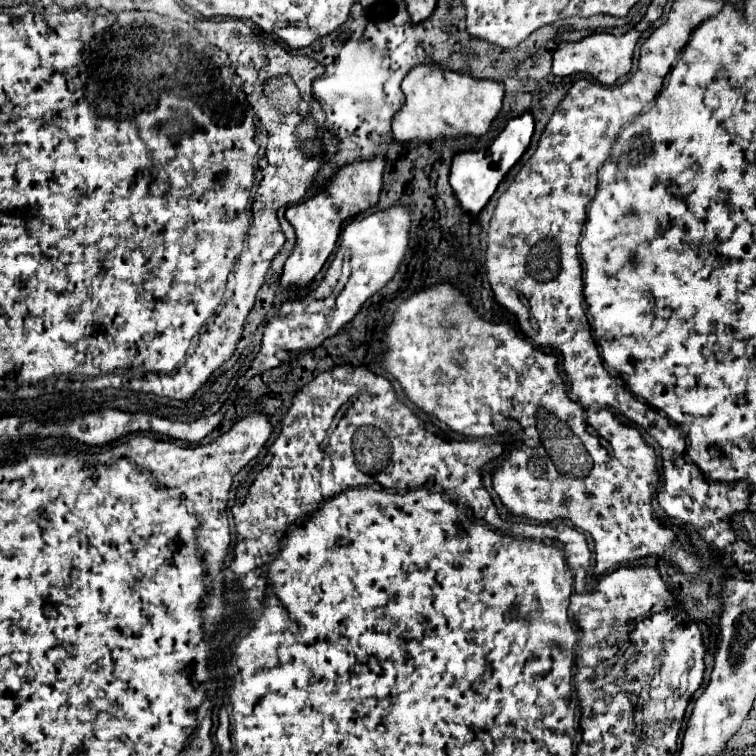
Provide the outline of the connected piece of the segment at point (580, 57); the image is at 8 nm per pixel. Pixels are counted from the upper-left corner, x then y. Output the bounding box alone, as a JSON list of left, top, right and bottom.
[554,30,638,86]

